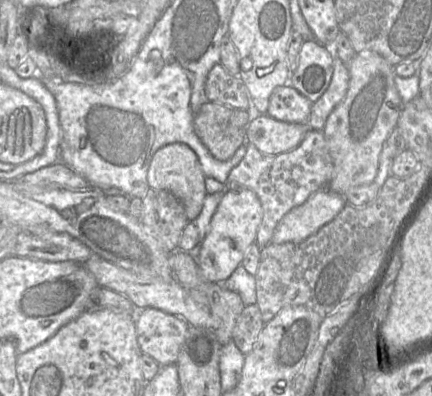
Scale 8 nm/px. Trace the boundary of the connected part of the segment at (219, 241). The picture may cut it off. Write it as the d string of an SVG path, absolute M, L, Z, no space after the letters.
M248 188L226 189L211 219L208 233L199 244L197 263L208 282L223 283L242 263L248 248L256 242L263 208L257 194Z

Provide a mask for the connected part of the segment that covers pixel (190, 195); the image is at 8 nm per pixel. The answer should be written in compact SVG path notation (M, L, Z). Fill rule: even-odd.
M171 143L158 149L153 155L147 171L149 187L173 193L181 201L189 221L194 221L202 211L207 195L205 178L197 155L185 143Z

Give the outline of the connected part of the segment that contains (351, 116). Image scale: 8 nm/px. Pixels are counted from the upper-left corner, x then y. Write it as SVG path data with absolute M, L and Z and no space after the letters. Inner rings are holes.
M364 50L356 53L346 66L349 72L347 93L344 99L330 113L323 129L334 163L333 176L327 187L340 195L345 195L350 188L374 182L378 172L381 150L385 141L396 127L404 107L394 82L396 75L394 66L381 55L374 51Z

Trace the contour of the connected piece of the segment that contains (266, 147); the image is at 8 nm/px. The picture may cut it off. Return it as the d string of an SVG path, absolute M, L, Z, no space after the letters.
M262 114L249 122L246 129L246 144L254 145L263 154L278 155L296 149L309 129L308 124L283 122Z

